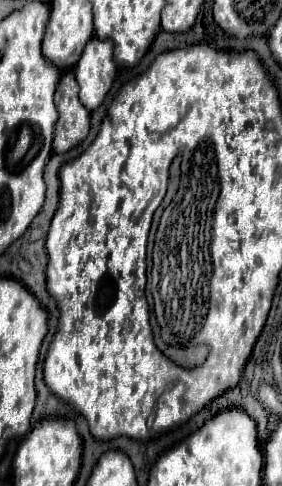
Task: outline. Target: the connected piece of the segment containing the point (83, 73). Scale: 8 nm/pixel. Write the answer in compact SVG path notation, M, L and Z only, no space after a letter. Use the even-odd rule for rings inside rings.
M92 37L86 43L84 53L74 69L80 85L82 103L88 111L94 111L112 87L116 75L116 63L112 59L112 51L114 43L110 43L110 39Z

